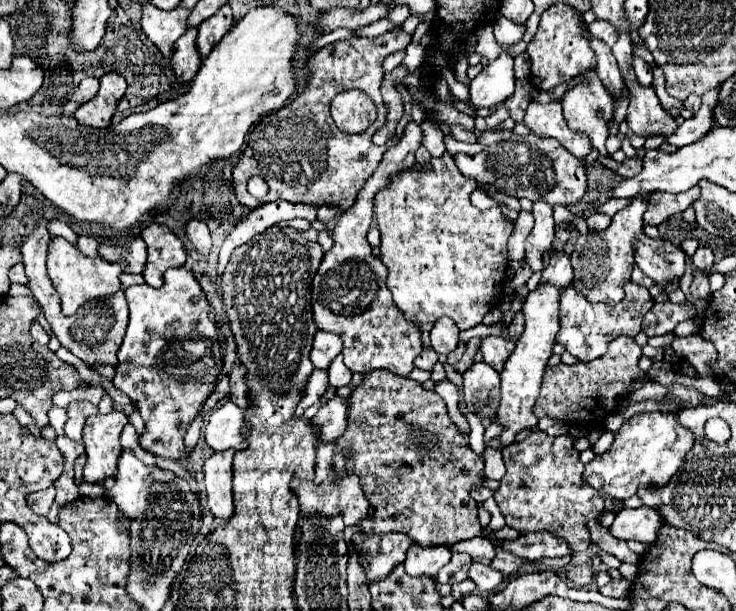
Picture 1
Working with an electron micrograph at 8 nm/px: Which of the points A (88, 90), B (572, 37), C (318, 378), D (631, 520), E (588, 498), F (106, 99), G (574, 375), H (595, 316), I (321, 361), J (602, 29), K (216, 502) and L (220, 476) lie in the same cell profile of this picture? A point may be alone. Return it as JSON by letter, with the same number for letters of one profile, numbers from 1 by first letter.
{"A":1,"B":2,"C":3,"D":4,"E":5,"F":6,"G":7,"H":8,"I":9,"J":10,"K":11,"L":11}

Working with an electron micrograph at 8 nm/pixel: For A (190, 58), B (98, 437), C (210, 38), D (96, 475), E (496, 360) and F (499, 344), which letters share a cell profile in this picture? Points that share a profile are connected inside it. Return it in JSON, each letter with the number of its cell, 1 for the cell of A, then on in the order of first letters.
{"A":1,"B":2,"C":3,"D":2,"E":4,"F":4}

